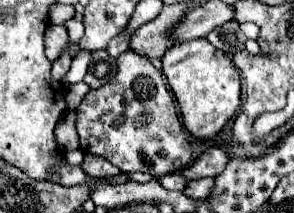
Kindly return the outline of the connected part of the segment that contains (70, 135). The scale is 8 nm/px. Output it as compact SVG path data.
M66 111L64 117L58 121L56 129L54 129L54 135L56 135L56 141L58 145L64 149L64 151L72 151L72 149L78 149L78 135L76 135L76 113L74 111Z

